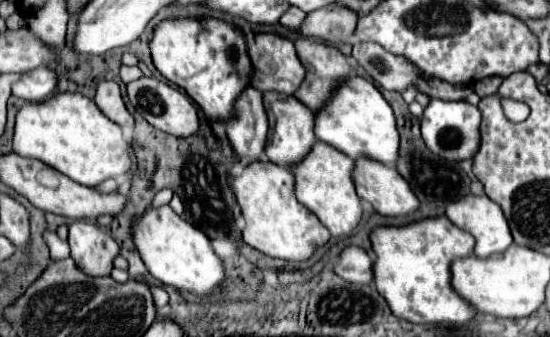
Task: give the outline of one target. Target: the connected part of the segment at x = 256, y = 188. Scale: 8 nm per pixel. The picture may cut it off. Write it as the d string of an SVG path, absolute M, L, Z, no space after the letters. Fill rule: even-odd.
M270 160L252 162L244 166L240 174L230 178L230 186L246 220L242 238L254 250L272 258L282 258L286 262L306 262L330 240L326 226L322 226L322 222L296 200L294 174L290 168L276 166Z

